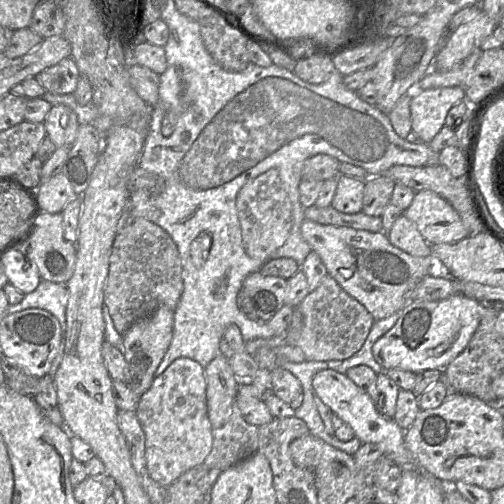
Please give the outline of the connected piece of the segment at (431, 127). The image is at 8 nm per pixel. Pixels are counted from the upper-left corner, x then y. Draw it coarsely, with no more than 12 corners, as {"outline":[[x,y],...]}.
{"outline":[[459,86],[411,87],[411,128],[427,144],[449,110],[465,100]]}

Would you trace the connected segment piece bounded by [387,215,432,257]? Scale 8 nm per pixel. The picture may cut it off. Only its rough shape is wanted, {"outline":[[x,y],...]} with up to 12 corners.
{"outline":[[400,216],[387,233],[390,243],[417,257],[431,245],[416,224]]}

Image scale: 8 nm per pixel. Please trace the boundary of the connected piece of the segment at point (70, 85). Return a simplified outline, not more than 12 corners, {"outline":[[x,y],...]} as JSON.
{"outline":[[69,57],[35,79],[48,93],[74,93],[80,77]]}

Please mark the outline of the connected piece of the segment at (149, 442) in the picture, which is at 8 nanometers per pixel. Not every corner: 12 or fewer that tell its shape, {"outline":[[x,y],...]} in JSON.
{"outline":[[173,361],[139,400],[162,486],[213,444],[205,367]]}

